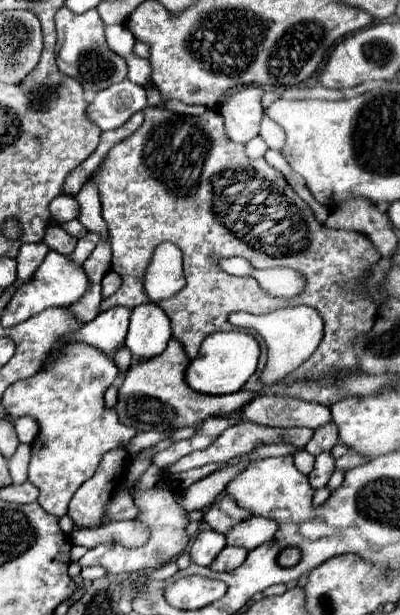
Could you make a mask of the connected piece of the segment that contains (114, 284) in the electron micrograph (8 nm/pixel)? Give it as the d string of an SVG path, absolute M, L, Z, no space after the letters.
M110 270L101 282L103 299L106 299L114 294L120 288L121 284L121 277L114 271Z

